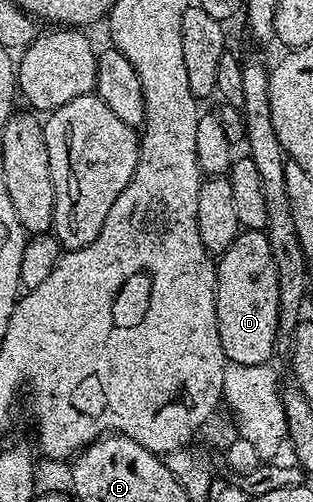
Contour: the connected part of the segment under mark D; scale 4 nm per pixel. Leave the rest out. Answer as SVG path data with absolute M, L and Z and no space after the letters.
M241 231L223 256L219 257L216 265L216 317L225 361L254 366L269 363L273 359L272 351L276 348L280 331L278 270L274 270L274 254L270 254L270 242L263 231Z

